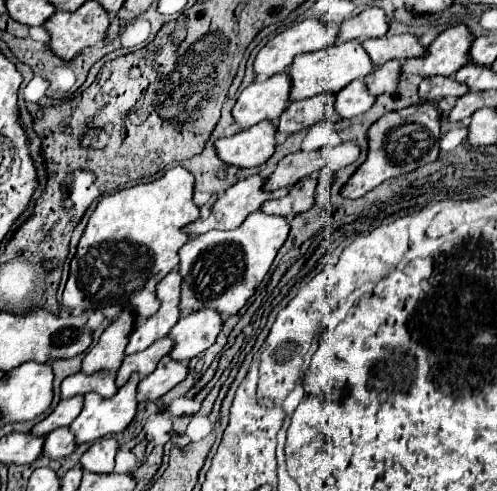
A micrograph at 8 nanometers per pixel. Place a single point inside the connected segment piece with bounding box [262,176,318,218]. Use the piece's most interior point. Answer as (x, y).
(301, 196)

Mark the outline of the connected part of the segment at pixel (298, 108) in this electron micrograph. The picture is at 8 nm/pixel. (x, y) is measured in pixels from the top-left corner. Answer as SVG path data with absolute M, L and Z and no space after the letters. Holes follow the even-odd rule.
M330 94L294 100L288 106L288 110L280 116L278 132L294 134L294 132L300 132L300 130L304 130L320 120L328 120L332 124L336 124L340 120L340 116L336 114L336 108L334 108L334 96L330 96ZM328 98L332 98L330 110L328 110Z

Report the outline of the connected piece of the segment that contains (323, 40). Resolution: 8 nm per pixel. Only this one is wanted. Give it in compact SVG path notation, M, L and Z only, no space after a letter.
M306 18L282 34L274 36L256 56L254 72L260 80L286 72L294 56L304 52L316 52L330 46L336 40L336 30L322 20Z

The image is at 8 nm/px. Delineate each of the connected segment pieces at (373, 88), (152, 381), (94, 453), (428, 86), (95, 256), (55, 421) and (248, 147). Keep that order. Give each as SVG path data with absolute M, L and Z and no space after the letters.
M388 60L384 66L376 68L372 74L368 74L364 78L368 92L372 96L380 96L384 92L394 92L400 80L400 70L402 70L402 62L400 60Z
M164 356L158 362L158 368L150 376L142 378L138 386L138 400L158 400L176 384L180 384L186 376L188 376L188 364Z
M102 438L94 442L84 456L80 458L80 466L86 472L94 474L108 474L114 470L114 456L116 456L118 444L114 438Z
M430 76L430 78L424 78L422 84L420 84L420 98L422 100L440 100L440 98L446 98L446 96L464 96L468 94L468 86L456 82L454 78L446 78L446 76Z
M176 166L160 180L104 196L90 216L70 262L70 278L62 294L62 304L84 312L132 306L142 318L156 314L160 308L156 284L178 266L178 250L188 242L188 234L182 228L200 218L200 208L194 204L192 192L192 174Z
M72 396L72 398L60 400L60 404L54 408L54 412L32 428L32 434L34 436L46 436L60 426L70 426L72 420L80 414L82 404L84 404L84 396Z
M268 120L254 124L248 130L242 130L234 136L220 138L216 142L216 150L222 162L252 168L264 164L276 148L276 126Z

